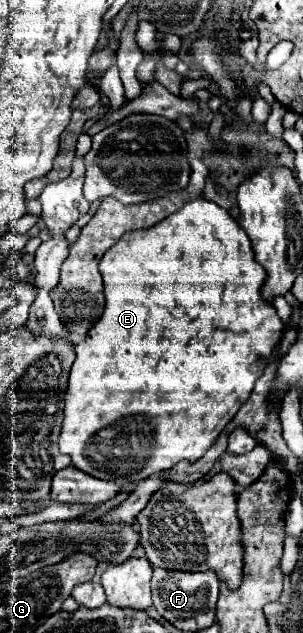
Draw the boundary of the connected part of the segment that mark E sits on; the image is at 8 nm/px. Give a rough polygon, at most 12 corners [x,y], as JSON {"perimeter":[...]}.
{"perimeter":[[198,196],[100,258],[58,446],[196,462],[284,322]]}

